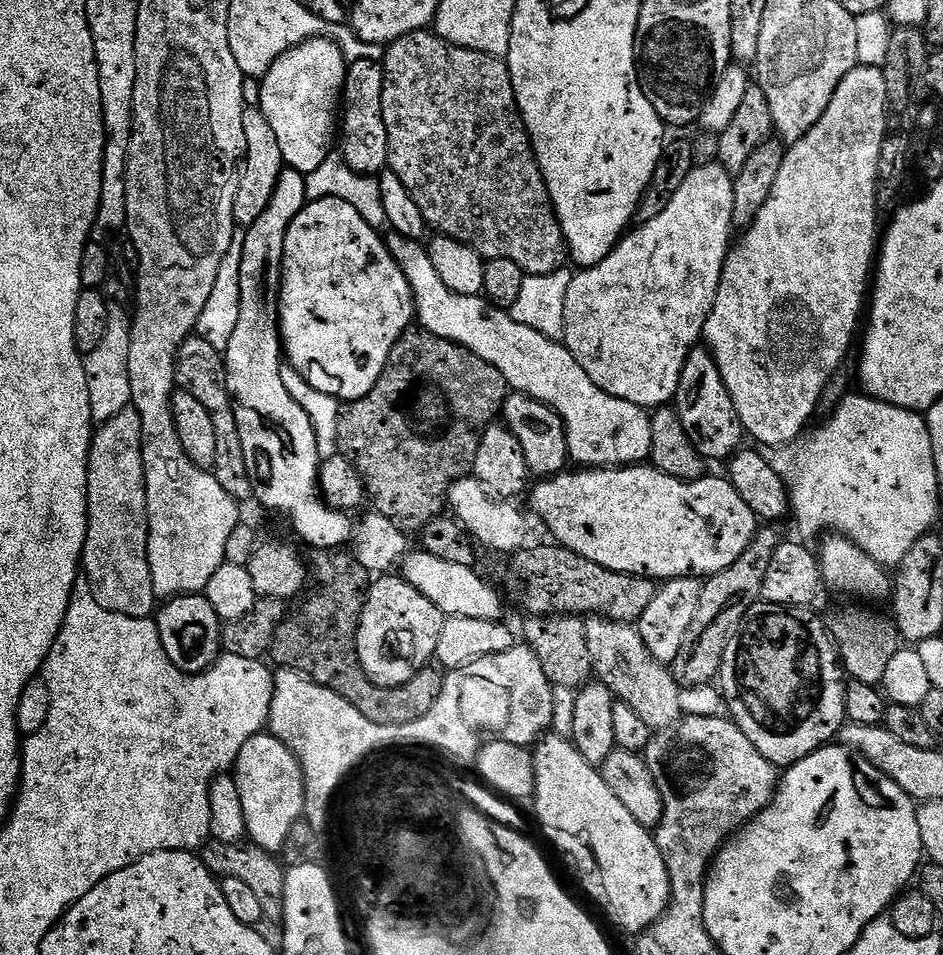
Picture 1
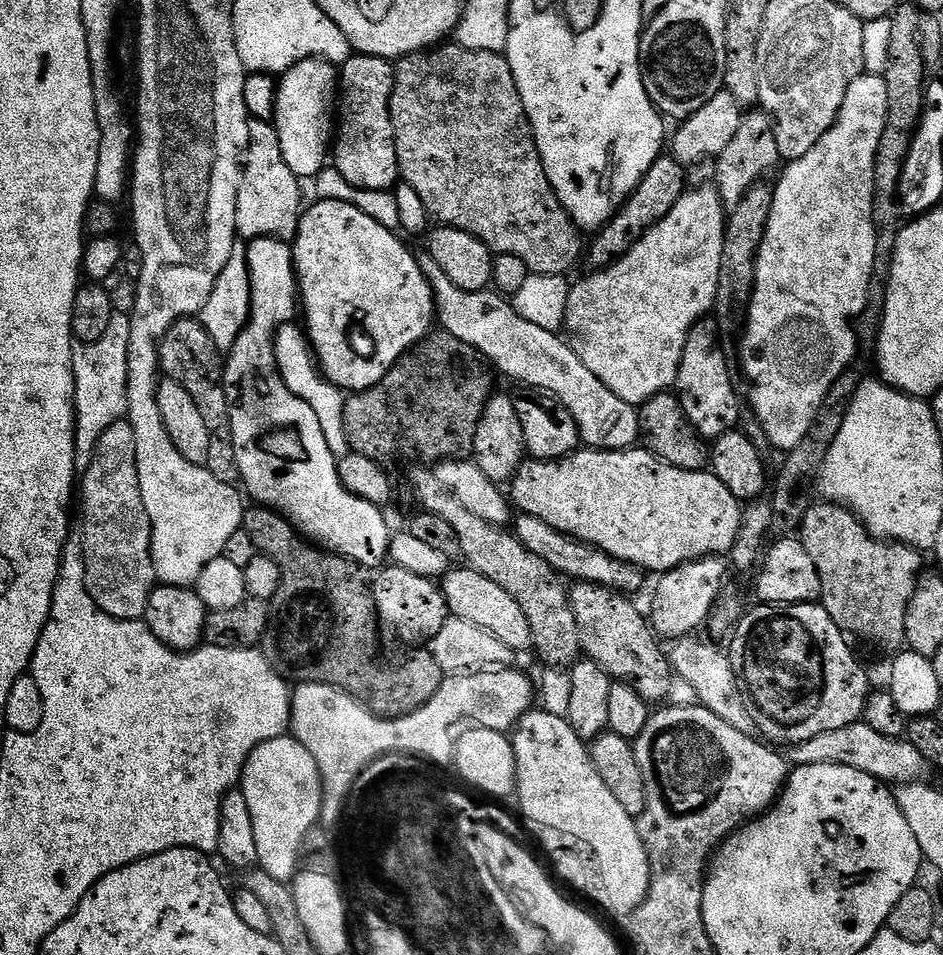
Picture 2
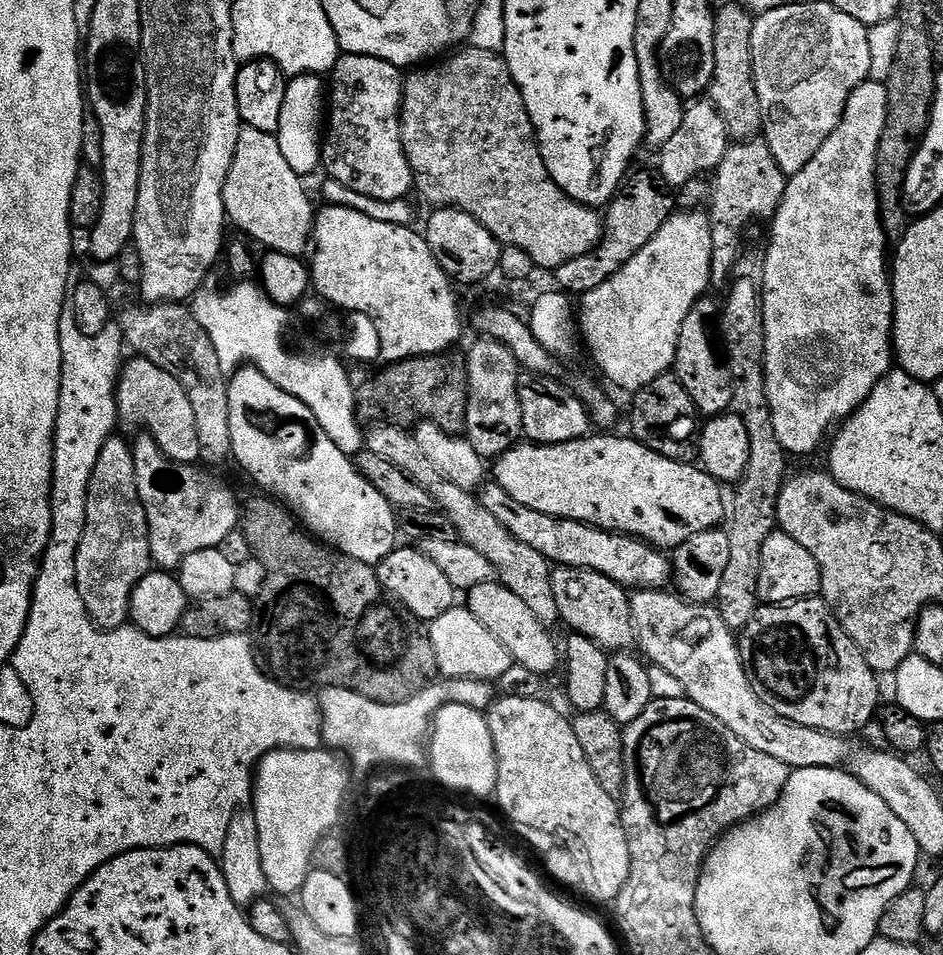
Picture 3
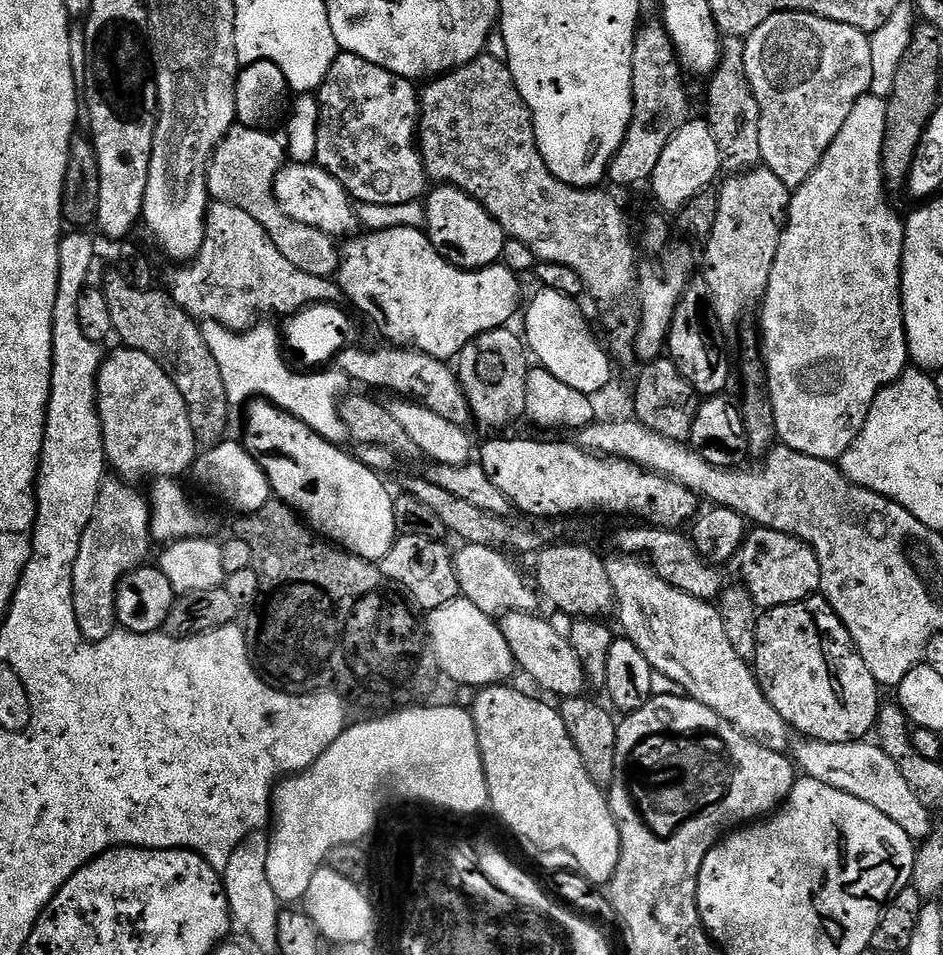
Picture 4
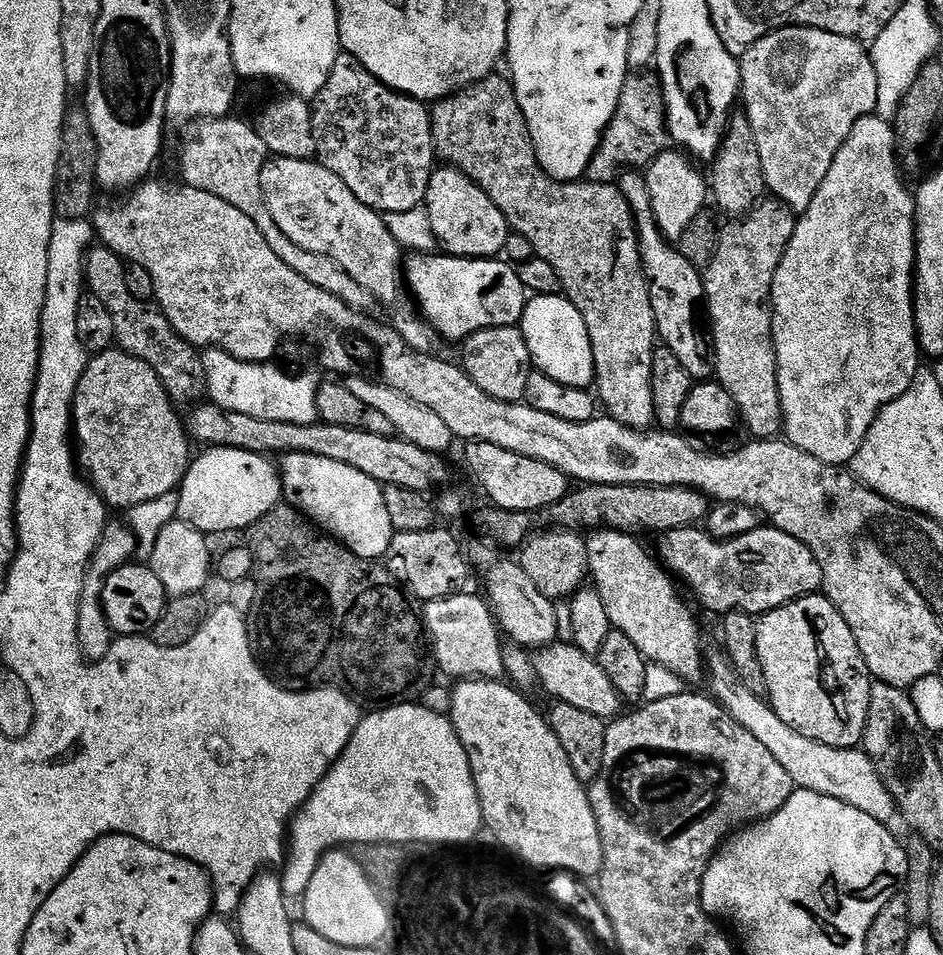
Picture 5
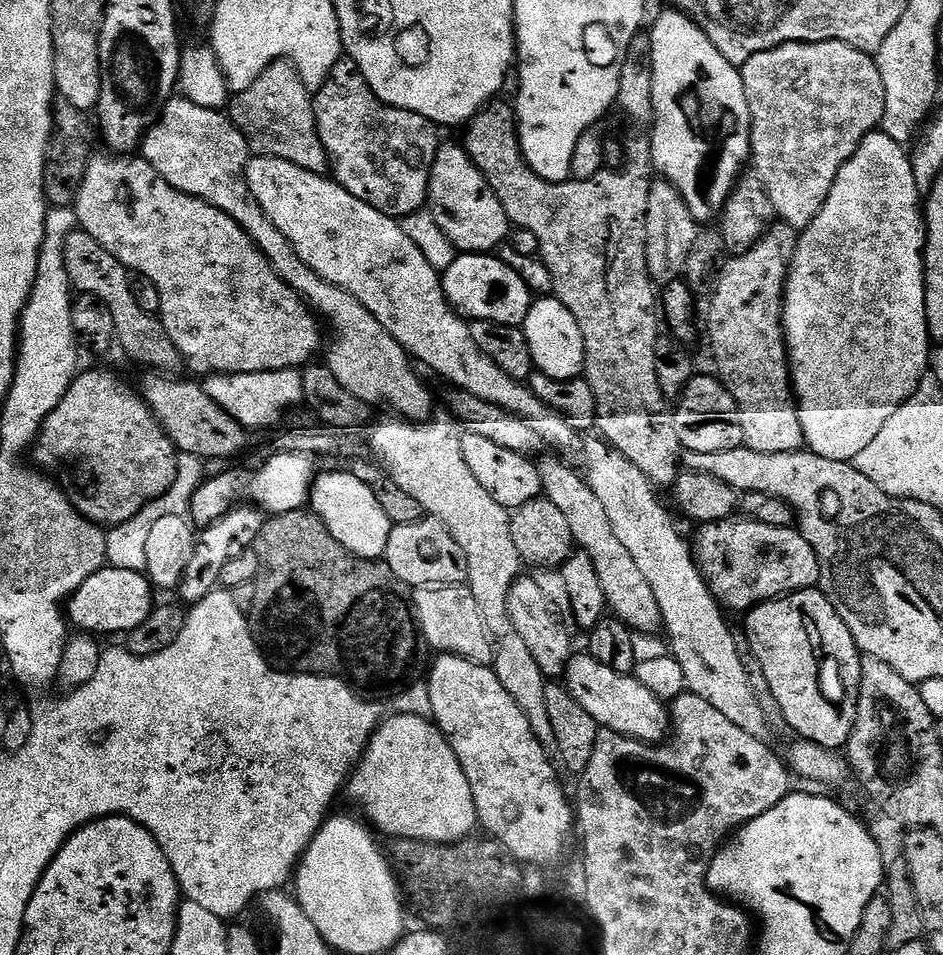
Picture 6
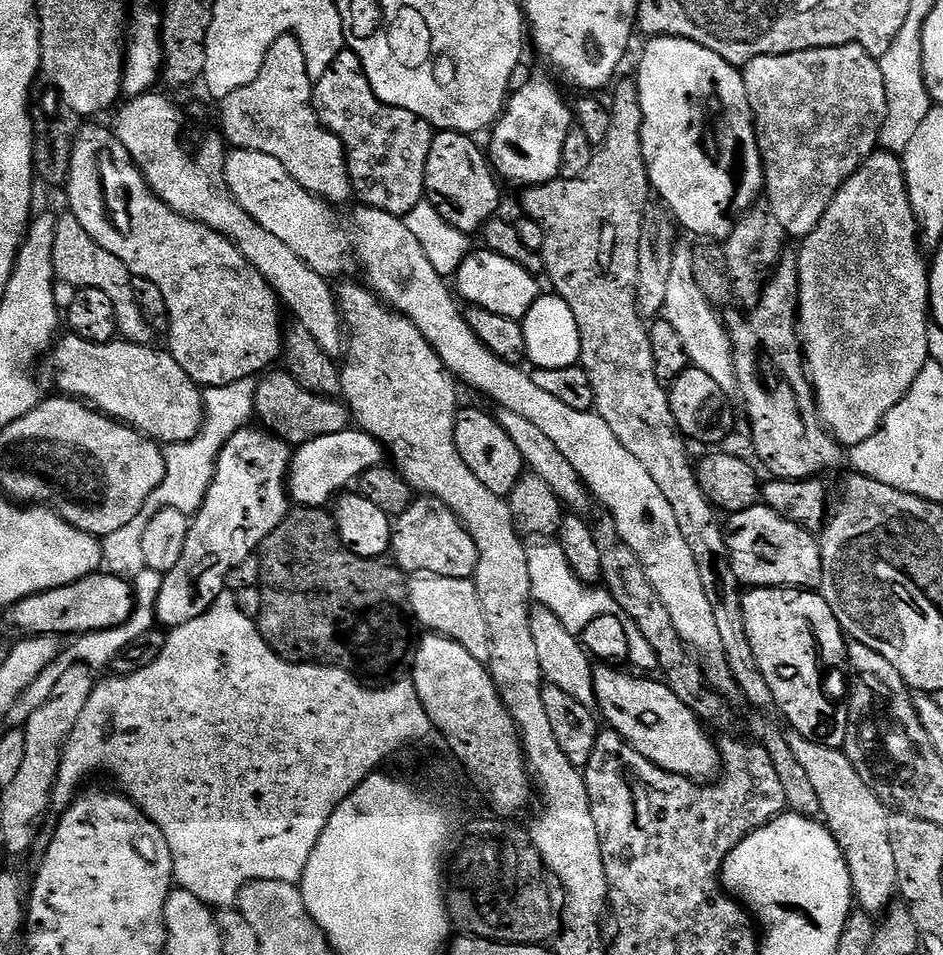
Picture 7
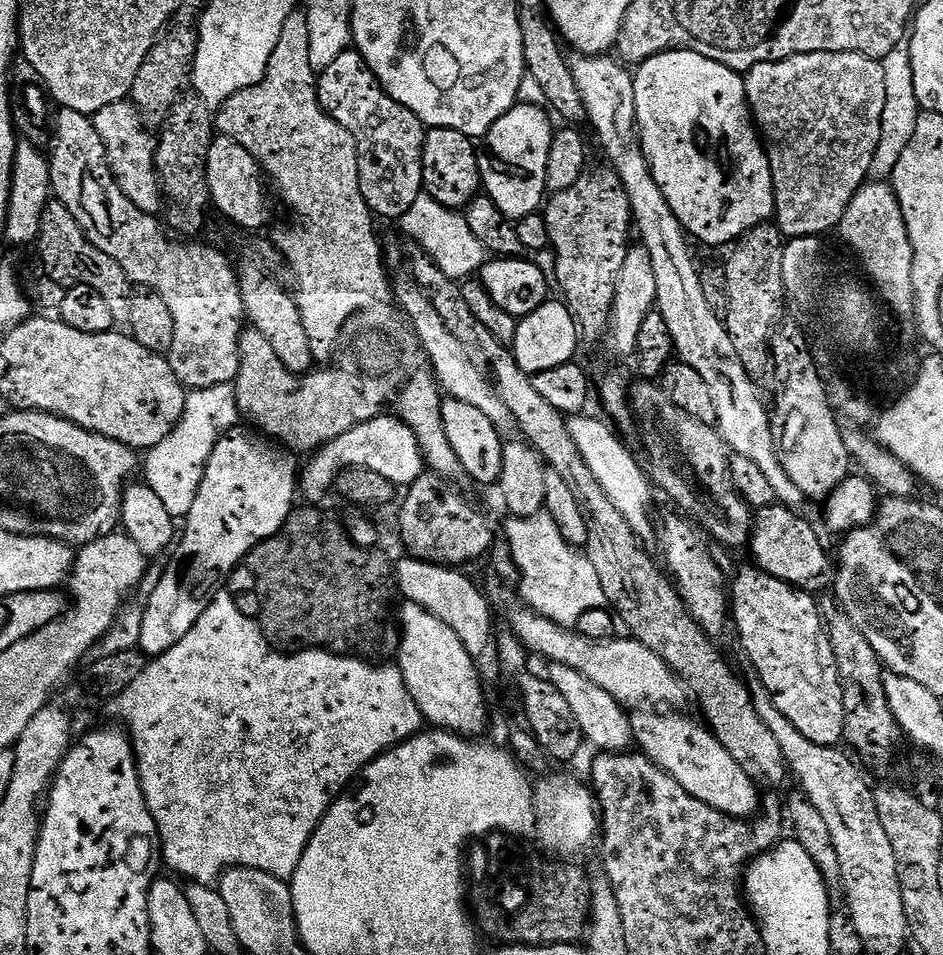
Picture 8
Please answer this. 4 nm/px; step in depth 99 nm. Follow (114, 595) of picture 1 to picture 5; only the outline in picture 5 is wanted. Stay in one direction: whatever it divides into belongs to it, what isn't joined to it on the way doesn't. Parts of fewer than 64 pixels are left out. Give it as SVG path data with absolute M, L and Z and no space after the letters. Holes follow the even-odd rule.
M110 522L104 527L104 533L100 535L100 541L92 555L92 563L88 565L88 574L80 593L78 614L74 618L76 637L80 643L80 654L89 661L101 660L110 650L114 639L112 627L108 625L108 619L104 613L104 606L100 603L104 579L114 570L118 570L122 565L129 563L136 555L136 535L131 527L127 528L126 525L116 524L116 522Z

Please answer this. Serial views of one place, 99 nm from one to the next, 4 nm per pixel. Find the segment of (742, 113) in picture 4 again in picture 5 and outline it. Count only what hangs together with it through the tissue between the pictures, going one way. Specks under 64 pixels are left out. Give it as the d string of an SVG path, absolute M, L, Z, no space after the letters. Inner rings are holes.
M736 114L728 121L724 141L710 161L710 196L728 218L743 218L765 199L766 189L762 174L762 158L758 158L758 142L754 142L754 130L747 115Z

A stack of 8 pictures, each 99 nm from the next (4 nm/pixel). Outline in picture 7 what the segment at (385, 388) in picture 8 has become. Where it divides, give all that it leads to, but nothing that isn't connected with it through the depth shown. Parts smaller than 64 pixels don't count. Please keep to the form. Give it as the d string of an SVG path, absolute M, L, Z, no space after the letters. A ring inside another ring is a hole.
M283 370L269 371L257 383L254 416L276 439L284 440L289 446L299 446L314 438L326 438L326 434L347 432L350 428L350 413L343 403L307 392L294 377Z

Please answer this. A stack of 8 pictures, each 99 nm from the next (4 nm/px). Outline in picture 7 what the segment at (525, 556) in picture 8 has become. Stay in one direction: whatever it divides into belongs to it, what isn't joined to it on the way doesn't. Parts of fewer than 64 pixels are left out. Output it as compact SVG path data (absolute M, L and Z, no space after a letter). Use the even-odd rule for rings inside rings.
M536 542L528 548L528 565L530 566L530 586L533 601L539 607L550 610L562 622L570 635L579 637L590 622L599 616L607 616L610 612L610 597L607 591L584 584L570 570L570 562L566 562L566 554L556 542Z

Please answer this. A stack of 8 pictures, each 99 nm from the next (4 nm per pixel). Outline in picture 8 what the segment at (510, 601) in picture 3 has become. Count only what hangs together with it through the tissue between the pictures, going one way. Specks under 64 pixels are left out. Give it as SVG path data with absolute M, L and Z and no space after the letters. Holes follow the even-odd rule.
M636 710L631 713L632 738L635 747L647 756L657 768L667 772L686 794L706 802L727 816L750 818L758 810L758 786L730 758L730 750L718 742L716 735L703 723L695 724L684 716L663 716L660 710Z

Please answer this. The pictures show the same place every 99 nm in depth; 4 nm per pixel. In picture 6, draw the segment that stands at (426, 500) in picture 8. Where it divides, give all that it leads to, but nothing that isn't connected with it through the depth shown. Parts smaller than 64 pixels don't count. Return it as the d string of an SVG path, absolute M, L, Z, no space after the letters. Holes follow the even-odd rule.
M422 518L418 522L395 525L386 542L383 563L409 589L438 588L441 586L460 586L468 579L466 558L462 548L454 538L450 538L450 530L442 526L442 522L431 518Z

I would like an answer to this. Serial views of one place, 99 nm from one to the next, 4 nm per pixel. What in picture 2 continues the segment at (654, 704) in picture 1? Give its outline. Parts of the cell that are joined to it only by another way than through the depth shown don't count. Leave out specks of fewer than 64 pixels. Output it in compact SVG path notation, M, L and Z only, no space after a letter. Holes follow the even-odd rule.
M601 584L571 585L568 601L572 604L574 622L578 624L581 653L593 660L613 681L630 684L644 700L668 700L674 675L665 649L651 623L631 604L627 595L613 592Z

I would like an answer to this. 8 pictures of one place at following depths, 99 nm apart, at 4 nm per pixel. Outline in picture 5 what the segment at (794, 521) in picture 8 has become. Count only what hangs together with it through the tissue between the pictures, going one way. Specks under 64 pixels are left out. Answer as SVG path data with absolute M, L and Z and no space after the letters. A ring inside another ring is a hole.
M700 526L675 528L663 533L659 540L663 567L677 581L689 584L708 612L746 612L756 618L791 600L819 593L824 587L818 558L798 538L771 526L761 526L729 540L718 540Z

